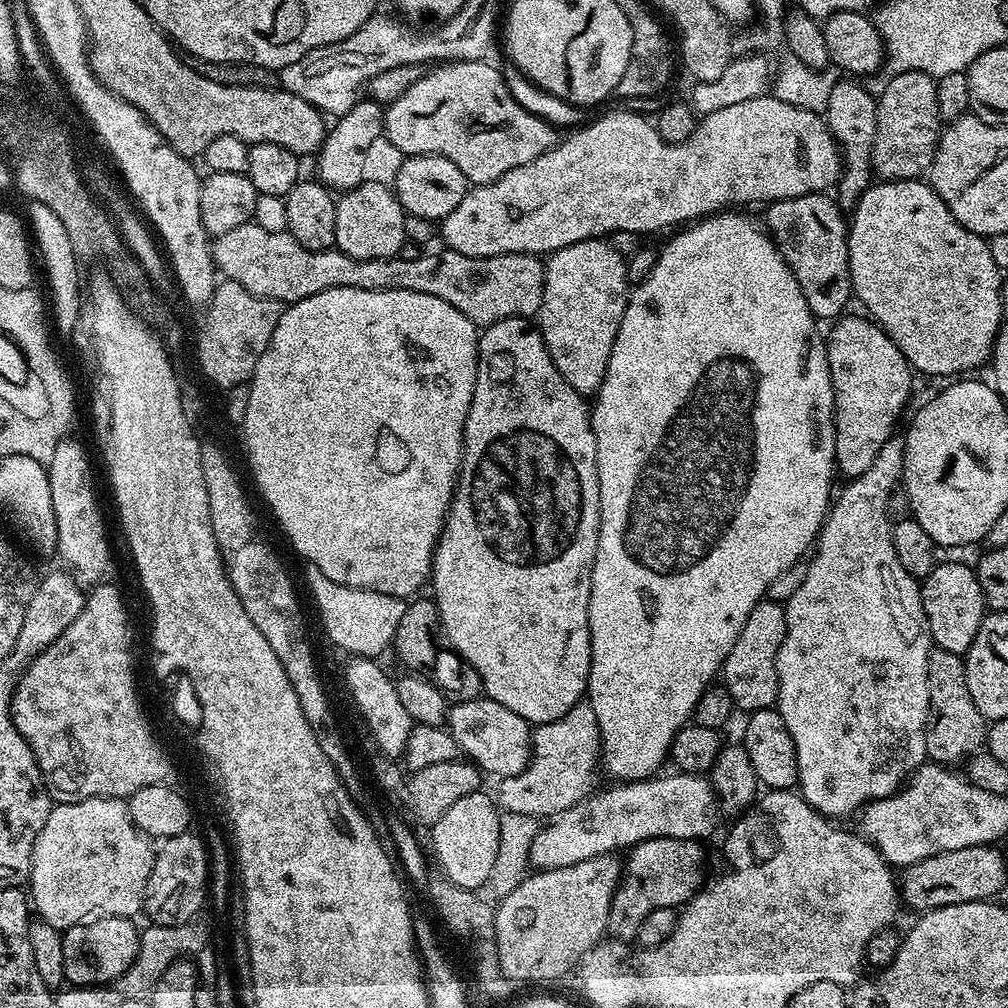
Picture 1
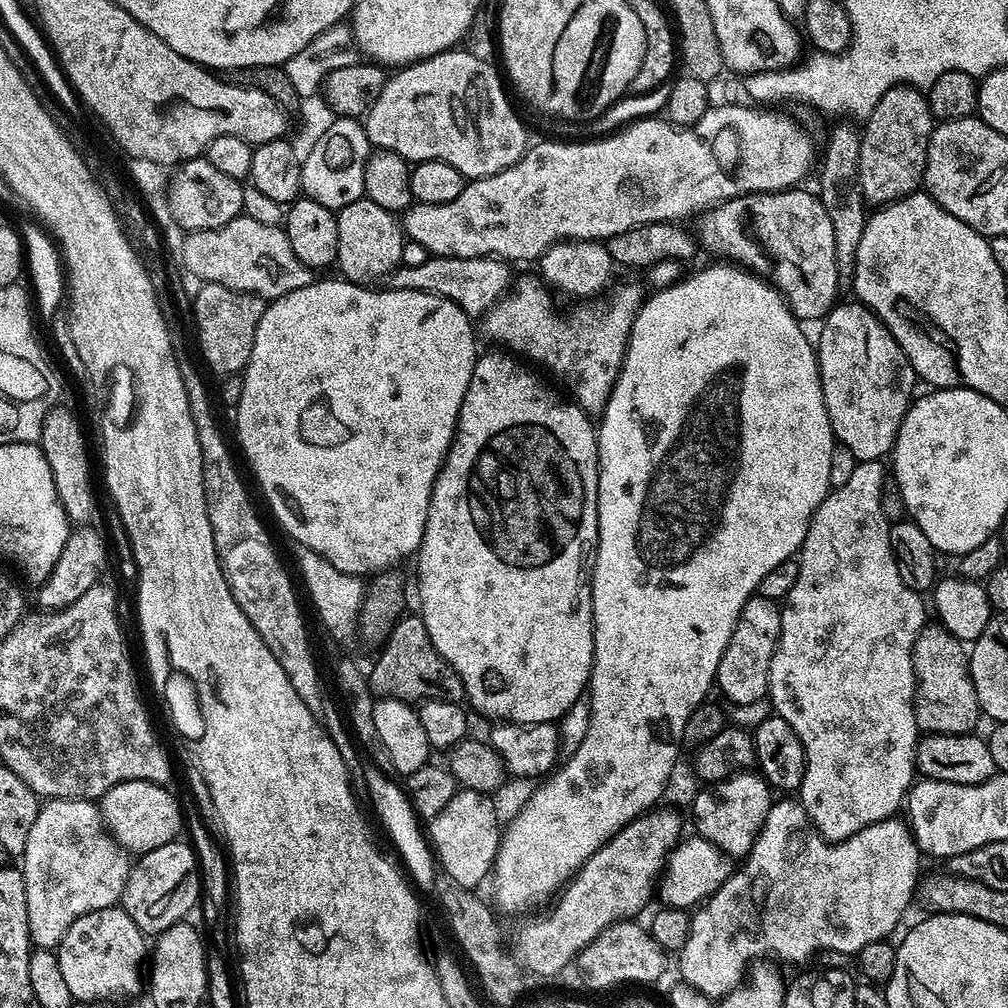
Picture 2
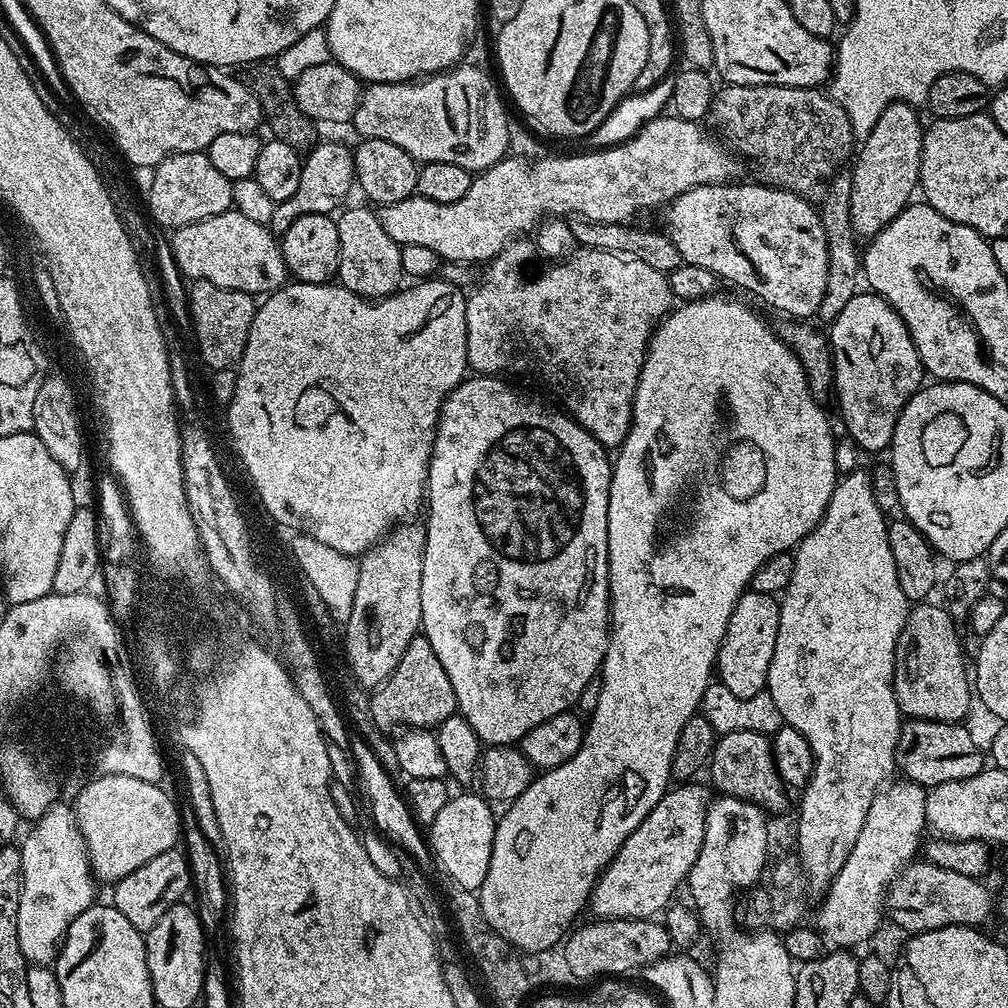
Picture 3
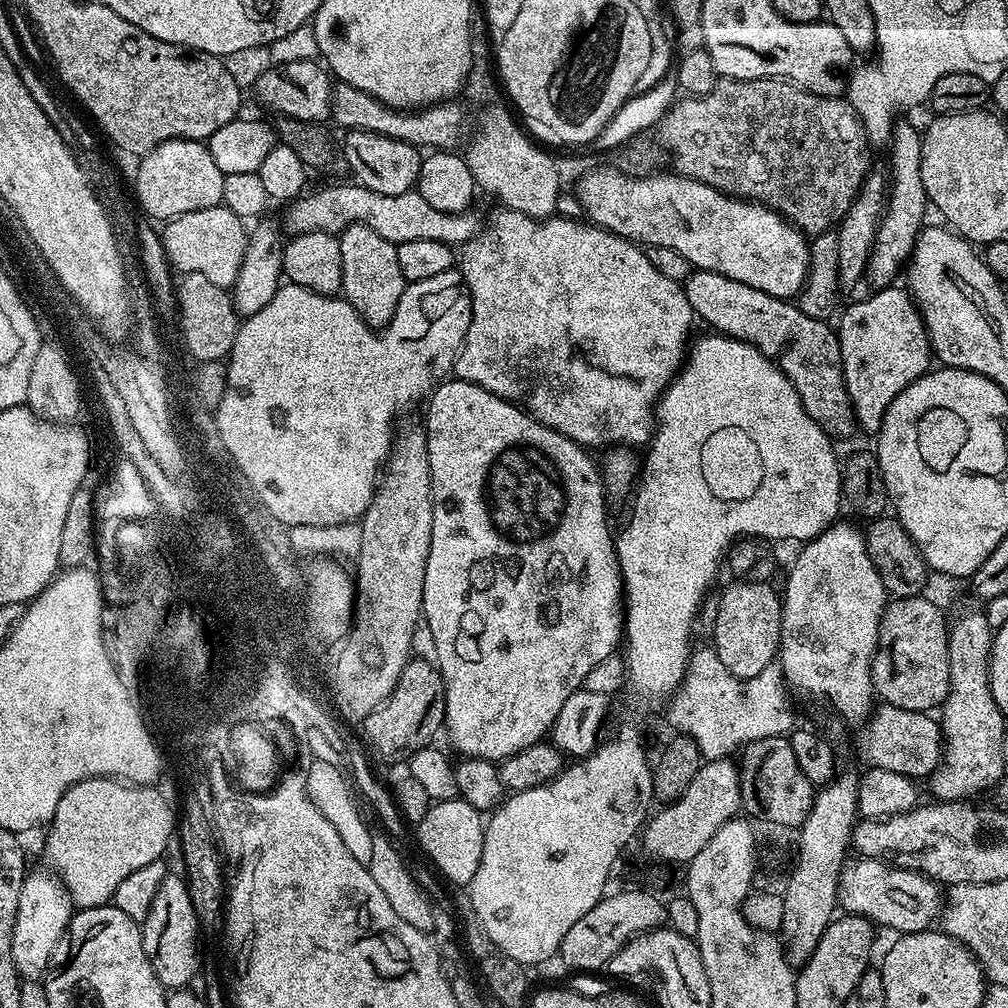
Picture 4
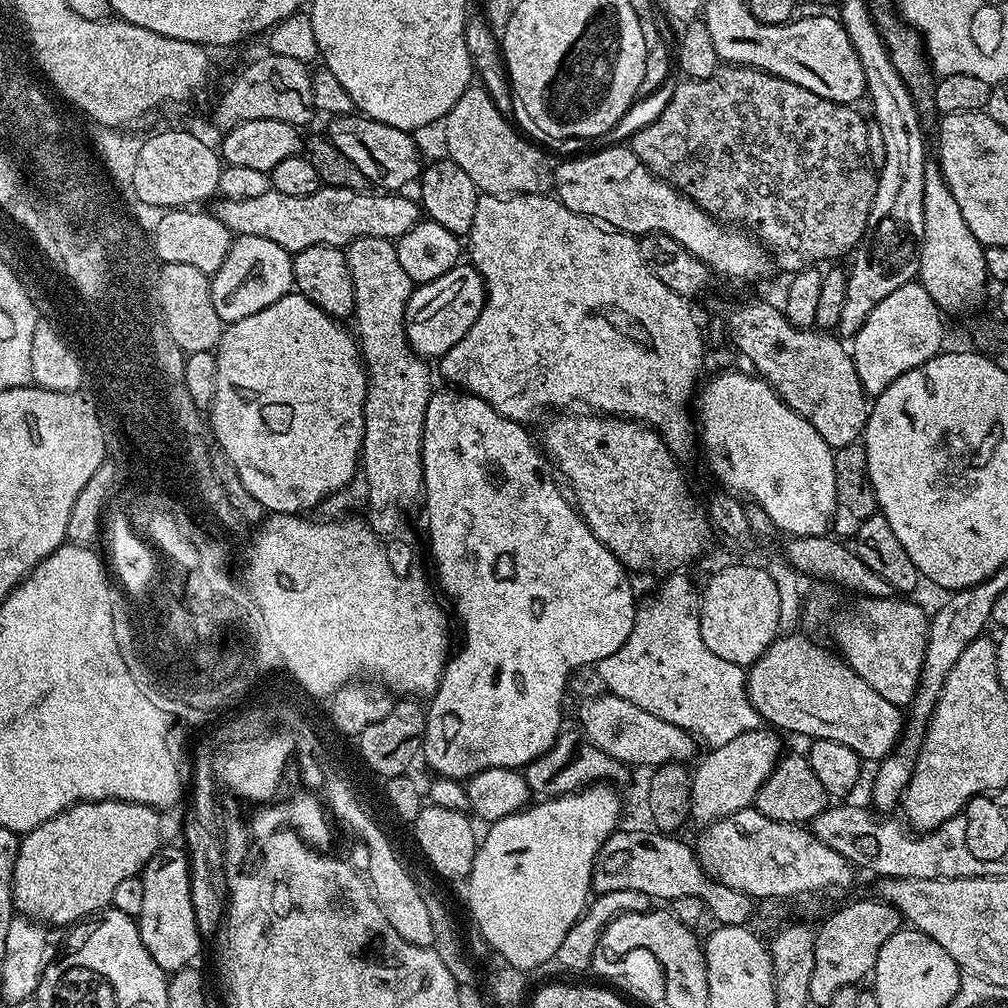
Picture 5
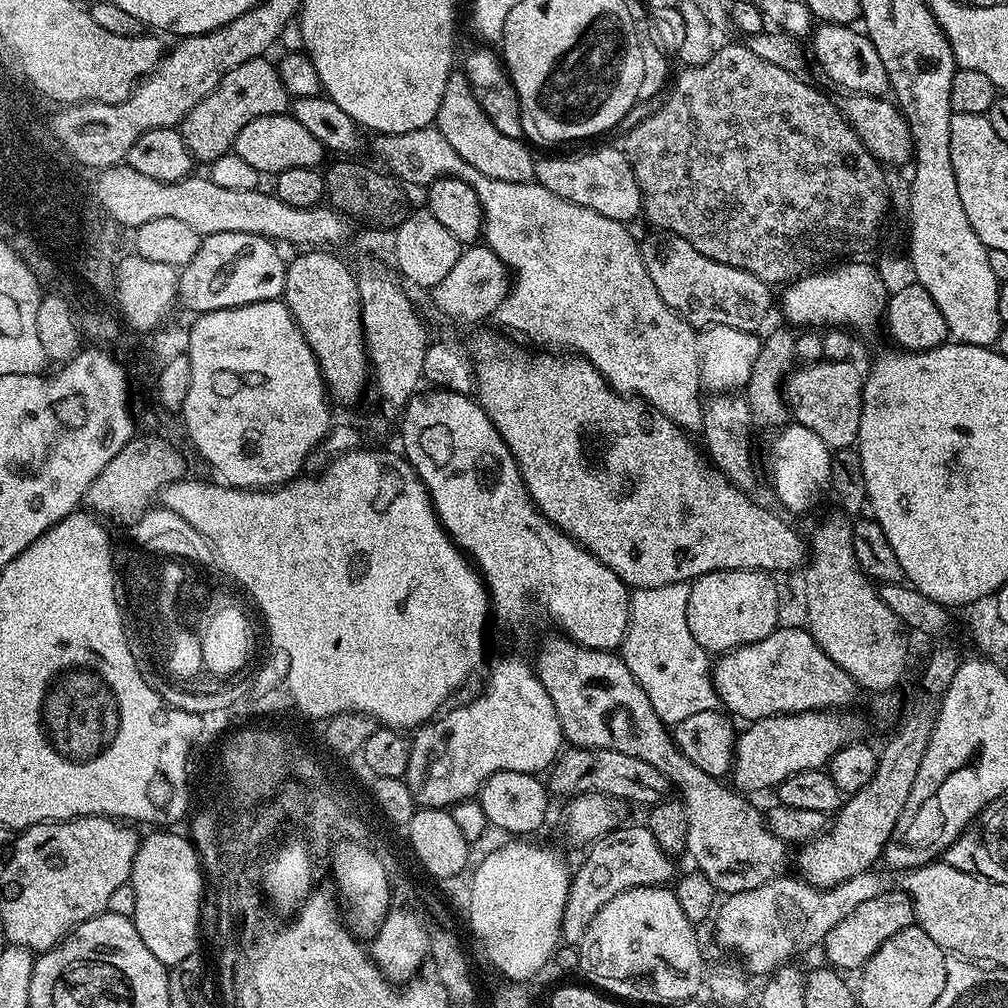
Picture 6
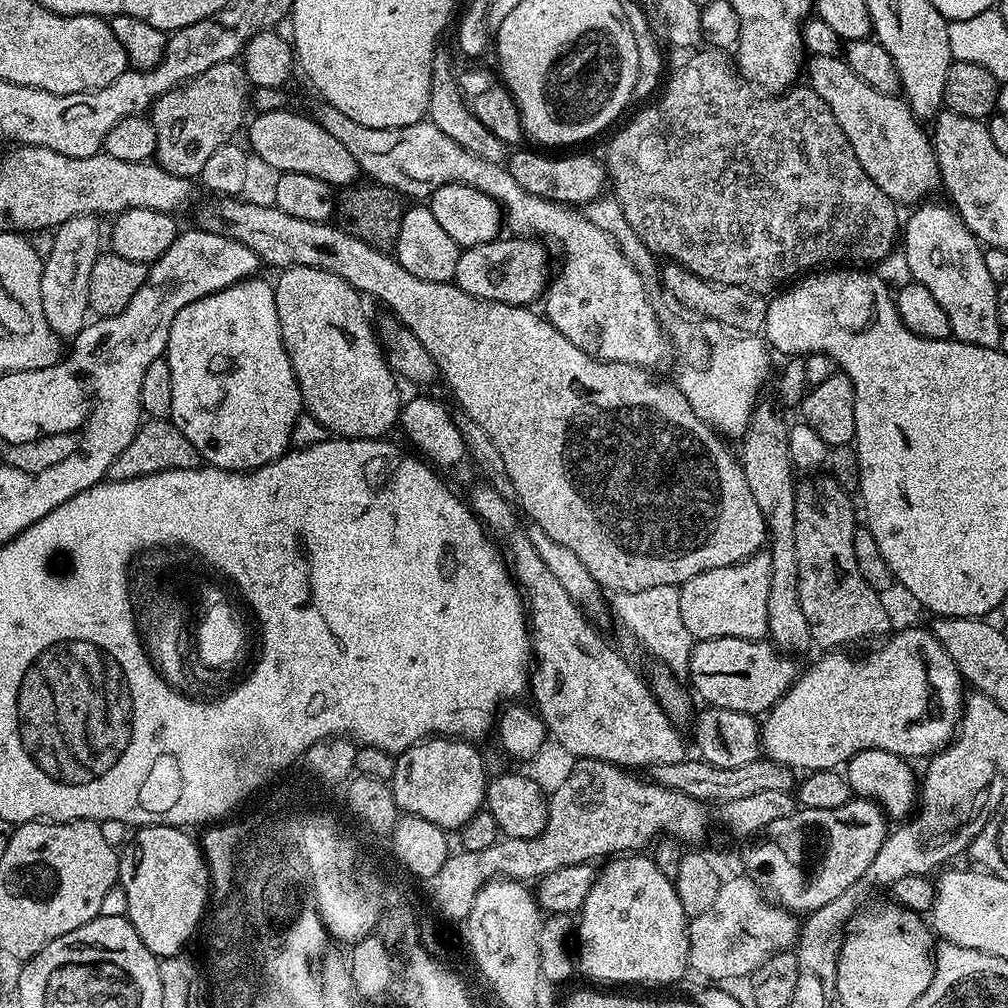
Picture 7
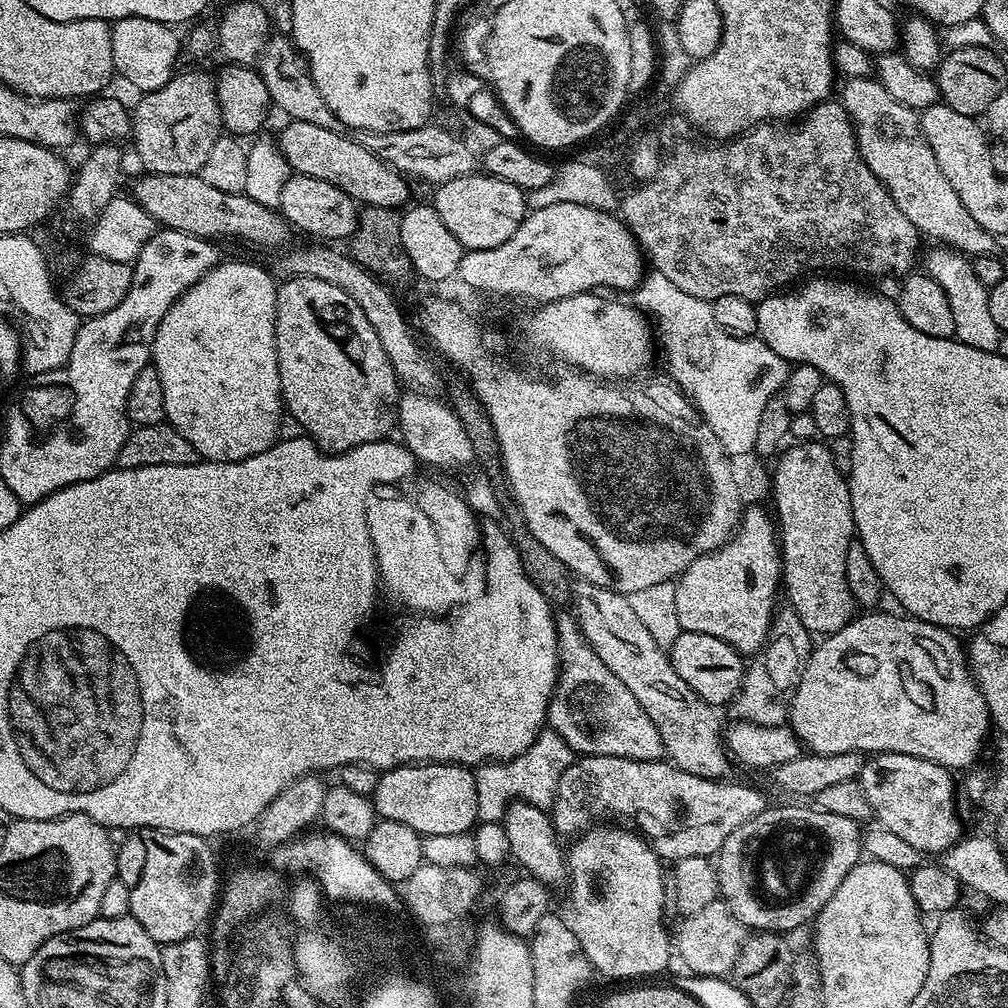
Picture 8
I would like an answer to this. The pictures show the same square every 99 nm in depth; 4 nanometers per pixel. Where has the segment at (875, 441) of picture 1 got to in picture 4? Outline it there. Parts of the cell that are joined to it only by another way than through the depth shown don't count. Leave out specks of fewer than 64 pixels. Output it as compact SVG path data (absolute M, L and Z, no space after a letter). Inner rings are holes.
M889 286L871 294L868 301L860 300L852 304L840 316L840 328L838 324L838 335L840 338L840 353L842 354L842 370L846 390L850 394L850 402L854 406L856 423L859 431L875 434L880 431L882 418L886 418L886 410L910 382L929 371L933 363L932 345L928 343L928 331L924 326L924 320L920 311L916 309L911 295L903 287Z

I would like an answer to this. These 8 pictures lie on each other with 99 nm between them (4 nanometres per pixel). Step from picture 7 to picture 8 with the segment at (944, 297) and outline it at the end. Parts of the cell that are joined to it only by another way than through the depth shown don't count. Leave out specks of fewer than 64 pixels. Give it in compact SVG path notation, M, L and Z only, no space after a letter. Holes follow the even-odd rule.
M932 246L928 257L923 257L922 268L927 275L932 276L942 290L946 290L946 298L950 302L950 310L954 313L955 339L960 340L966 346L974 346L974 350L983 352L995 352L1000 337L1000 327L994 322L990 314L990 302L988 301L988 289L978 278L972 269L972 261L963 252L947 246Z

